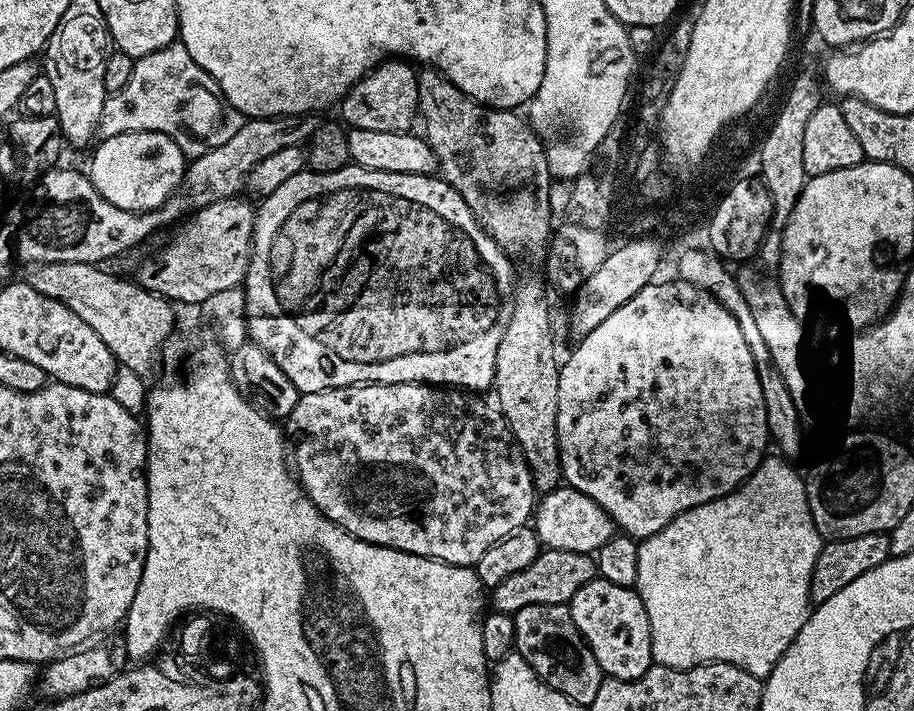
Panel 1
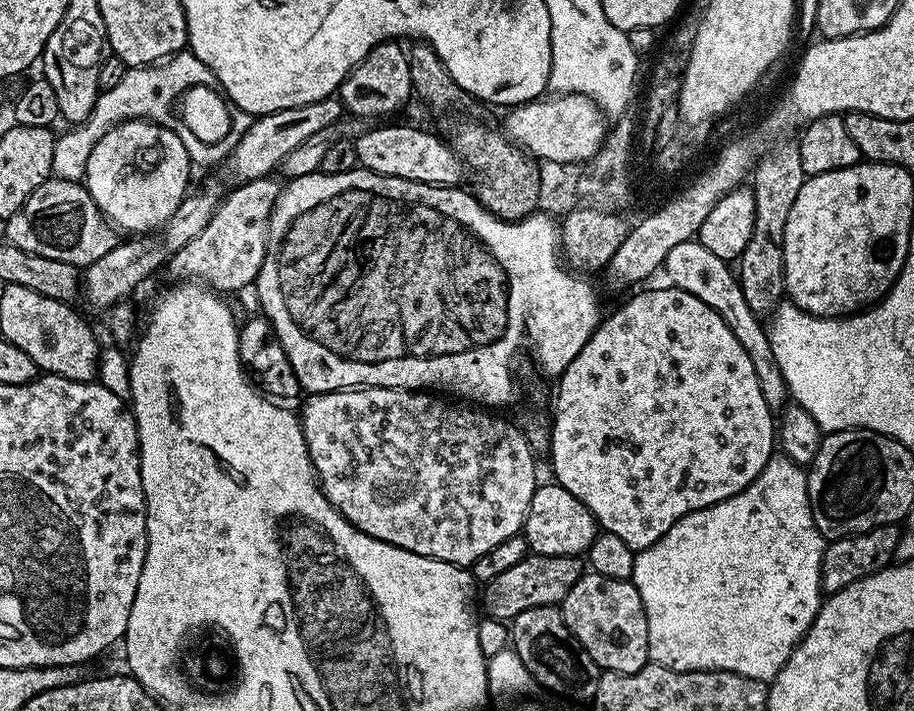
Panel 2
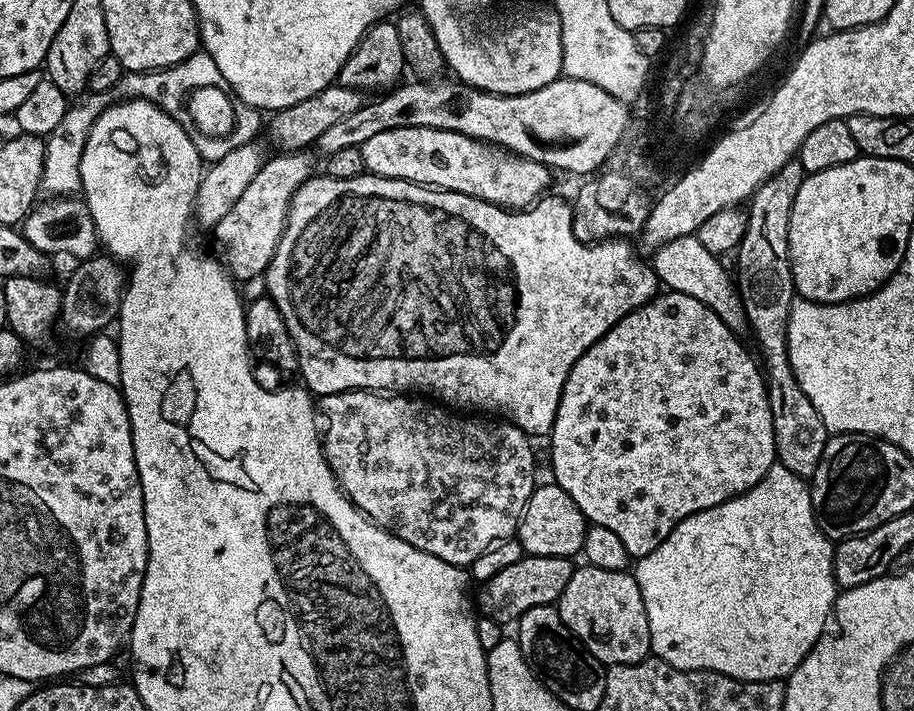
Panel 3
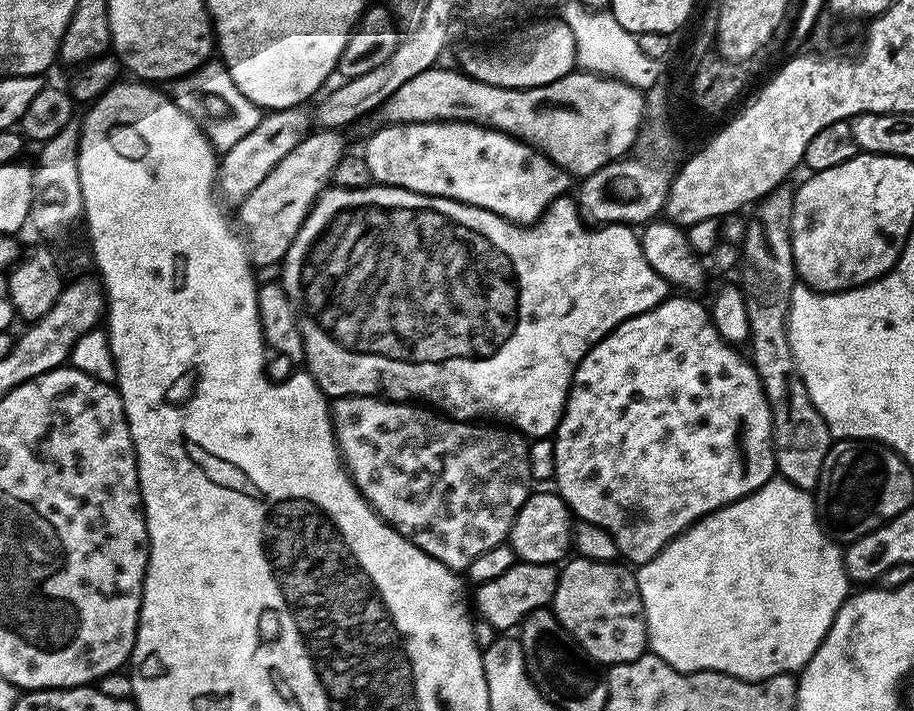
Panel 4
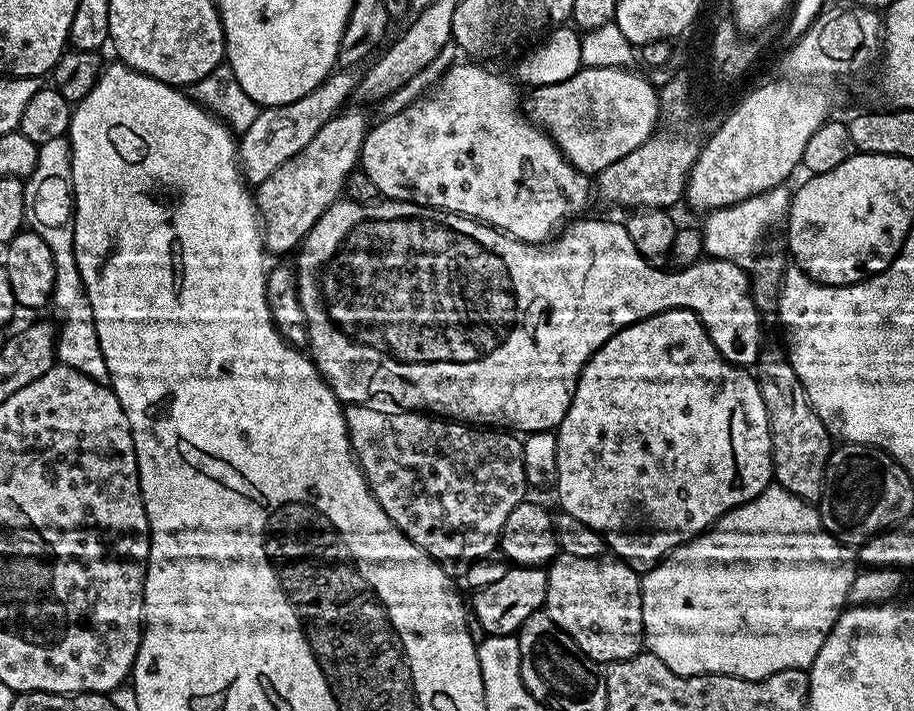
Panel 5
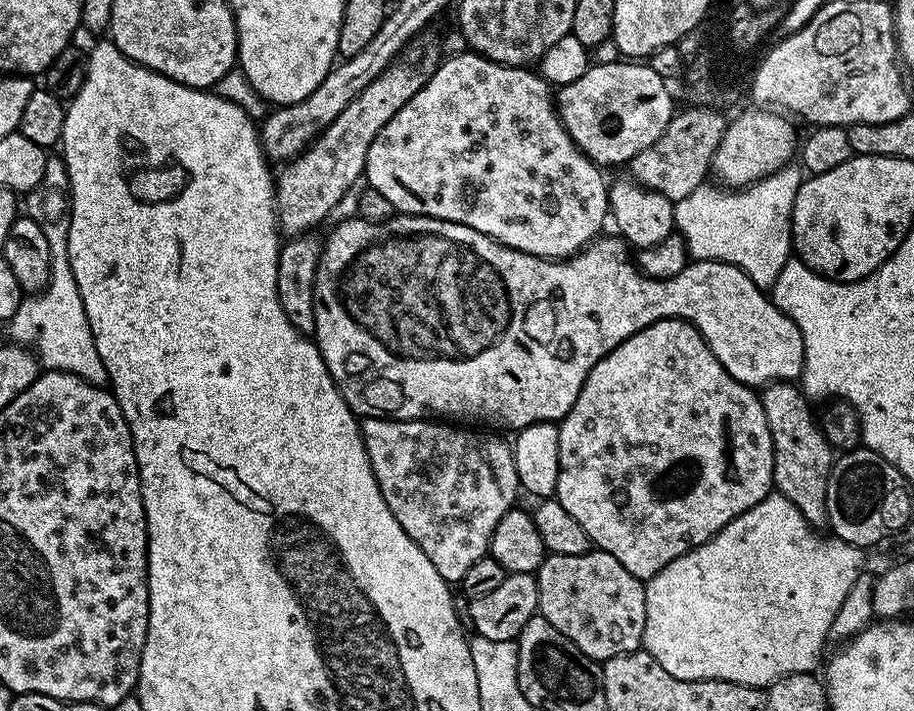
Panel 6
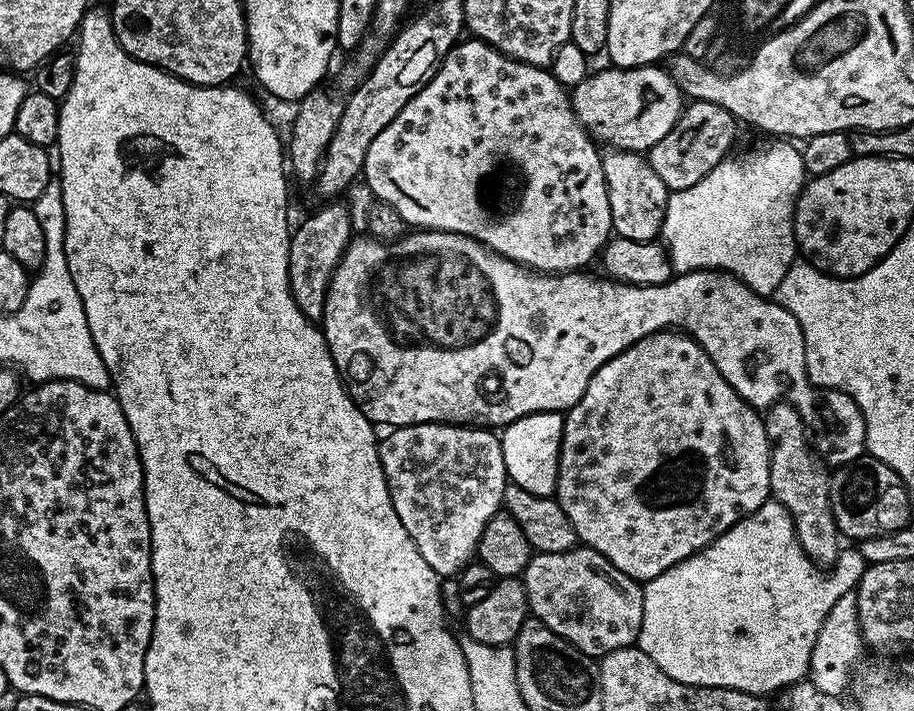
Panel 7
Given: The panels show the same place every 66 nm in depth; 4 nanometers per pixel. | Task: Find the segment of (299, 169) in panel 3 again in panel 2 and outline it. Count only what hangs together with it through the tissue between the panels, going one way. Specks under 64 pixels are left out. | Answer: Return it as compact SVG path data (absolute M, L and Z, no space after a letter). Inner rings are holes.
M266 175L235 185L232 193L221 199L202 234L186 242L186 246L182 246L182 250L168 261L166 272L176 276L172 278L177 281L202 284L220 294L251 289L268 253L268 223L282 187L281 181L272 179L276 178Z

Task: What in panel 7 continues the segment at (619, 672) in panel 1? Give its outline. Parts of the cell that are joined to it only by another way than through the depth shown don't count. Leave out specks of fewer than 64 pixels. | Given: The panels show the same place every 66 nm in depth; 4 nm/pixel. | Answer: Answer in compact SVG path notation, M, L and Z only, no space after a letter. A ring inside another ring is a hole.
M577 546L565 552L536 552L524 567L522 579L529 613L586 655L599 658L619 648L633 647L639 641L644 601L641 581L622 574L618 566L594 549Z

